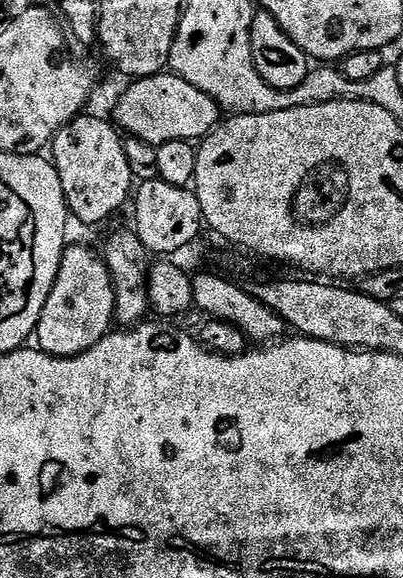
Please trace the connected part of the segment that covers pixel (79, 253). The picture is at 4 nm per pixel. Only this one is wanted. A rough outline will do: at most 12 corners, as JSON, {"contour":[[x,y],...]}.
{"contour":[[65,246],[34,339],[73,359],[109,335],[108,264]]}

